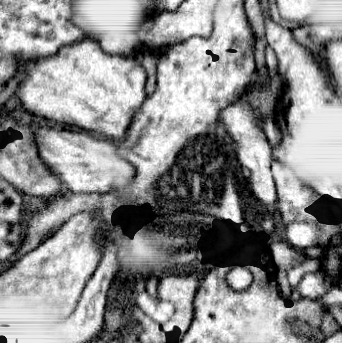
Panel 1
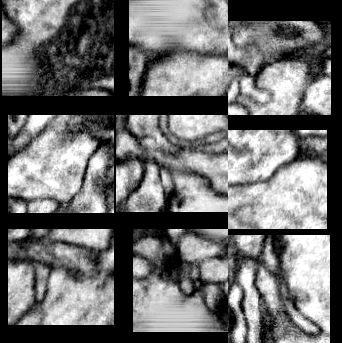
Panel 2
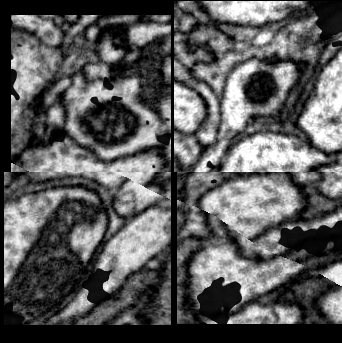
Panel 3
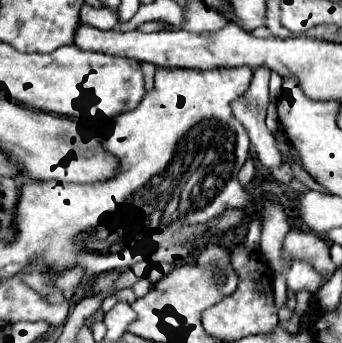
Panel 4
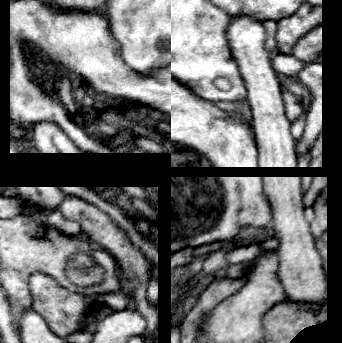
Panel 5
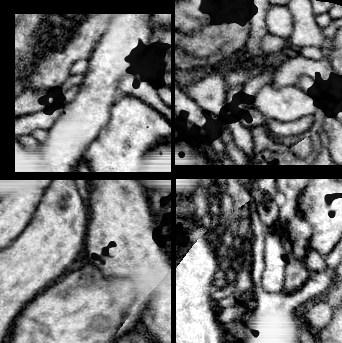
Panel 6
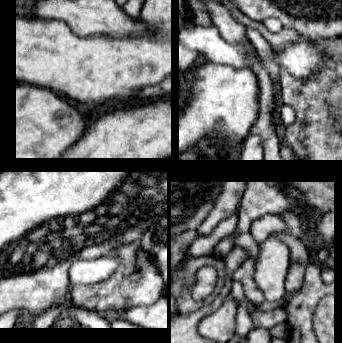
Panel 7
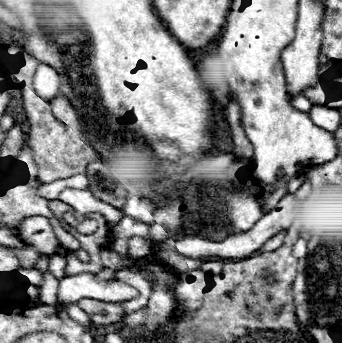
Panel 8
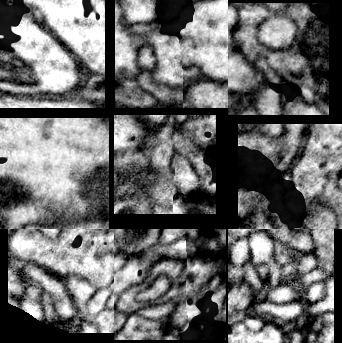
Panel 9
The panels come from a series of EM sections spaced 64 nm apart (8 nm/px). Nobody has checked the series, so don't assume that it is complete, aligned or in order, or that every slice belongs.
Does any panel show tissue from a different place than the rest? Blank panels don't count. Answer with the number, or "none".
3

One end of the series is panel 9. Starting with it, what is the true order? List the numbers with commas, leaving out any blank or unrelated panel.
9, 8, 7, 6, 5, 4, 2, 1

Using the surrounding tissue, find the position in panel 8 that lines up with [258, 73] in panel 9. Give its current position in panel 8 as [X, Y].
[289, 200]

